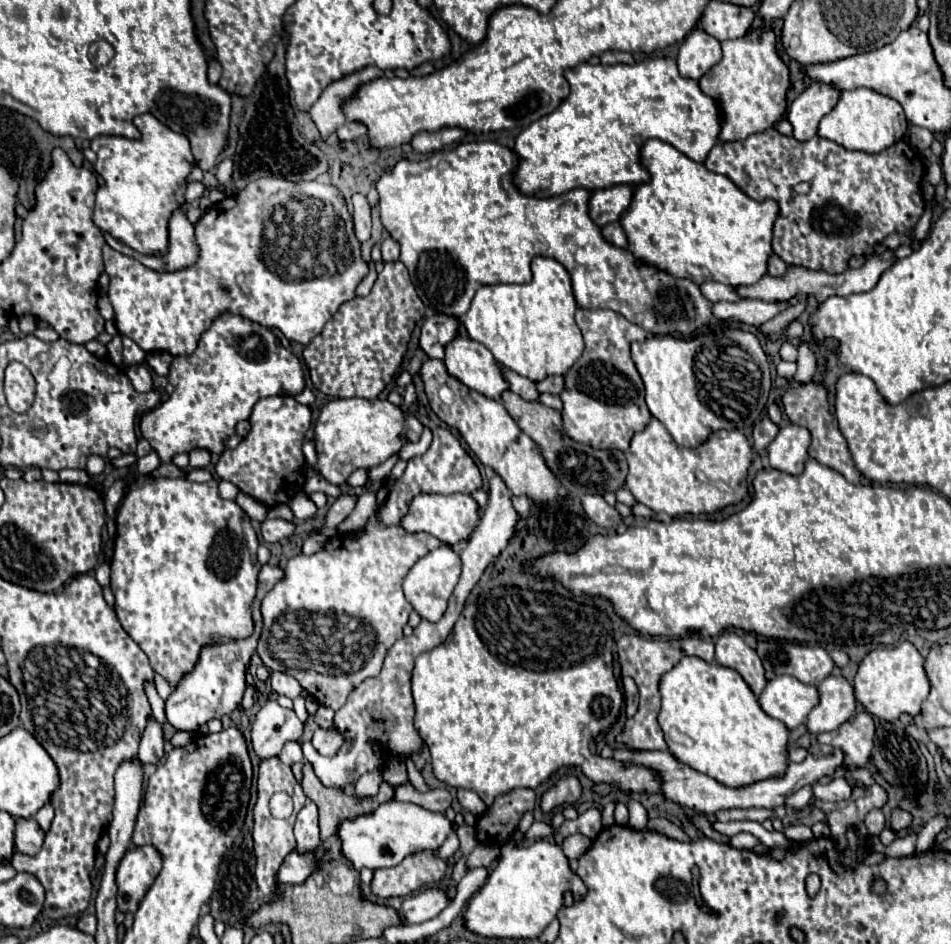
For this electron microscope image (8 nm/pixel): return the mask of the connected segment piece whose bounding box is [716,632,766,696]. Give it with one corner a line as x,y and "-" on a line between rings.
732,632
718,636
718,640
716,640
716,662
736,670
756,696
766,686
764,668
762,668
762,662
758,658
756,650
752,650
740,636
736,636

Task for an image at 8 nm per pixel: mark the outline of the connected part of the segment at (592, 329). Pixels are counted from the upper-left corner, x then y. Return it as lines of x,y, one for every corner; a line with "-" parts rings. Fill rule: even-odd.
576,310
576,324
584,336
584,352
564,374
562,424
564,434
598,450
626,450
630,436
650,422
652,414
644,402
644,384
630,360
630,342
644,340
646,330
628,322
614,310

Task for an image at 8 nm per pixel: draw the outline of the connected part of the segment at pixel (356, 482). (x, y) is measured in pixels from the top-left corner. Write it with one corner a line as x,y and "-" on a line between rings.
364,468
354,470
354,472
350,474
350,478
346,480
346,484
352,486
352,488
356,488
356,486
364,486
366,482
368,482
368,470
364,470

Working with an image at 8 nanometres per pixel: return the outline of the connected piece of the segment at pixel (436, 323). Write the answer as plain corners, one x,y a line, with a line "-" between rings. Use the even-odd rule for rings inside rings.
446,314
428,316
422,324
420,348
428,358
442,358
444,346
458,334
458,320

